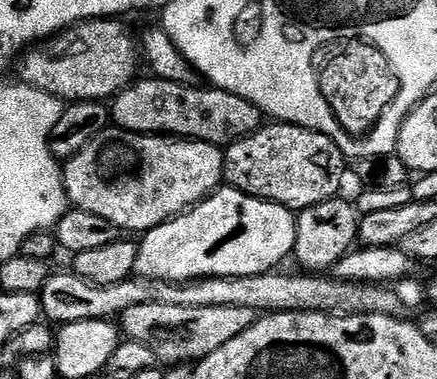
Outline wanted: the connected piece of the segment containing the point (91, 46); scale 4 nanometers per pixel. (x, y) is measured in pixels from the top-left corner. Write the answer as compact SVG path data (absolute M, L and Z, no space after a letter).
M113 18L79 22L31 46L16 62L21 85L34 86L40 92L61 98L66 104L113 99L114 95L125 90L139 77L140 46L135 35L133 38L129 28L122 22L125 21Z

